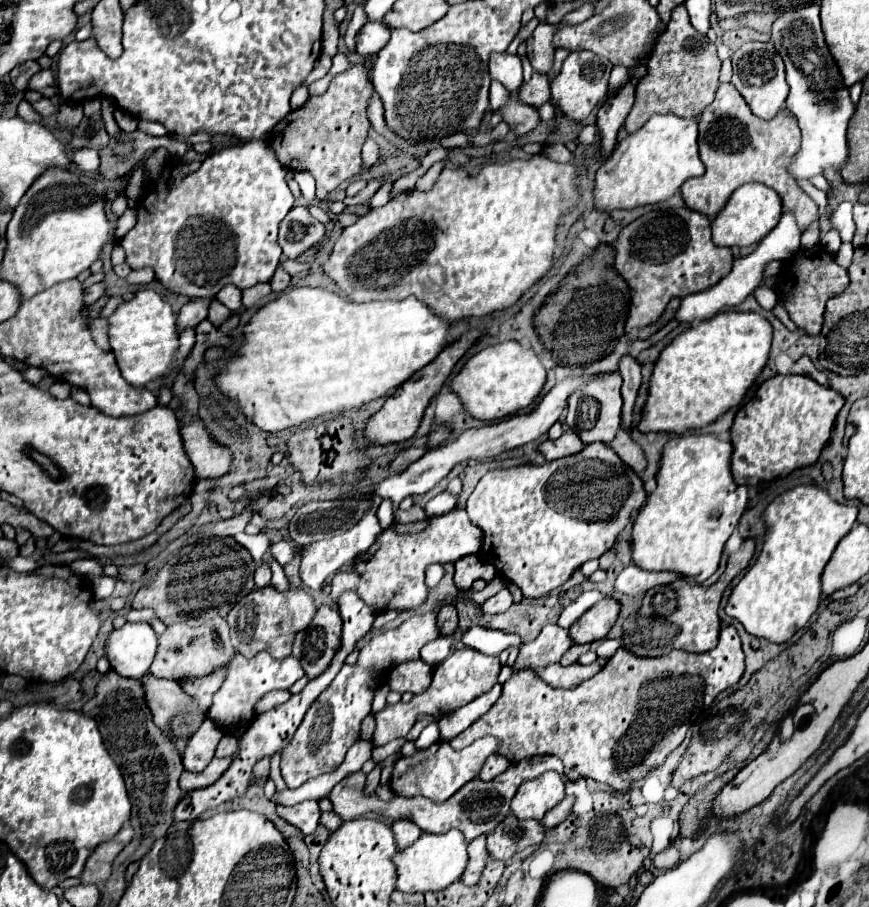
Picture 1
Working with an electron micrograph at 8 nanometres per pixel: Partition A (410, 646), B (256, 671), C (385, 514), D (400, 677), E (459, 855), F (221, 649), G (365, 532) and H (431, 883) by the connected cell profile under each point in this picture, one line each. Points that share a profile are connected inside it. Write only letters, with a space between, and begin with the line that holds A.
A
B
C
D
E H
F
G

